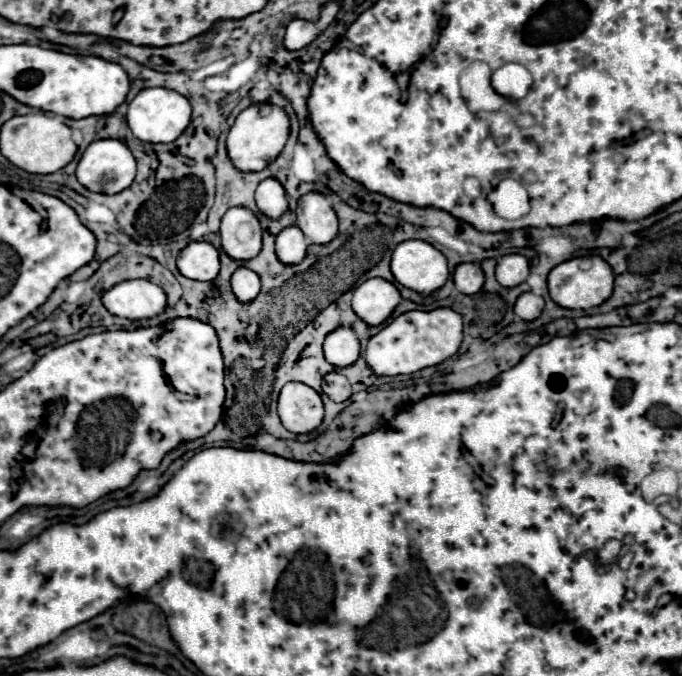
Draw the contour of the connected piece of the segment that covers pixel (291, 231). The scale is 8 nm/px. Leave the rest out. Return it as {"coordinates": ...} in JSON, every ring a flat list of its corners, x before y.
{"coordinates":[[288,226,276,236,276,254,284,264,298,264,304,260,308,240,298,226]]}

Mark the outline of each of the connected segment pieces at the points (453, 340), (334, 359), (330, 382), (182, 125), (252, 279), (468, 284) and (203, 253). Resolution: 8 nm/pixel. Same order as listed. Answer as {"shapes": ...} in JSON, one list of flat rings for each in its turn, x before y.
{"shapes":[[[436,308,430,312,410,310,394,318,388,326,370,338,364,358,376,374,412,374,454,356,462,344,462,328,462,316,452,308]],[[338,326,324,340,324,356,332,366,344,368,358,360,360,342,350,326]],[[328,372,324,376,324,382,322,382,322,390,328,398,332,398,334,402,344,402,350,398,352,390,350,390,350,382,346,376,338,374,338,372]],[[144,88,136,94,136,98,128,106,128,126,132,134,142,142,174,142,190,124,192,106,186,96,170,90,170,88]],[[240,266,232,274,232,292,242,302,254,300,254,296,258,296,258,292,260,292,260,276,254,270,250,270,246,266]],[[464,262,464,264,456,266,454,282,462,294,476,294,482,290,484,272,478,262]],[[190,242,178,254,178,270,192,280,214,280,220,270,218,250,208,242]]]}

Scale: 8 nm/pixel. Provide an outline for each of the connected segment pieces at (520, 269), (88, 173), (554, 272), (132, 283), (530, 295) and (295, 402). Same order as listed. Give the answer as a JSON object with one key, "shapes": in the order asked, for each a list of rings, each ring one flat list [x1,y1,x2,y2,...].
{"shapes":[[[506,254,498,260,496,266,496,280,506,286,518,286,520,282,524,282,530,274,530,266,528,266,528,258,522,254]],[[96,140,82,154,76,176,92,192,118,194,134,182,136,160,120,140]],[[598,254,566,260,566,262,558,264,558,266,554,266,550,270,550,274,548,274,550,296,552,296,552,300,556,304,560,304,564,308,580,308,580,310,594,308,594,306,598,306,598,304,602,304,604,300,610,298,612,288,614,288,614,270]],[[124,280,102,294,102,304,114,316,140,320,166,310,166,294,150,280]],[[524,292,524,294,520,294,520,298,514,306,514,312,522,320,534,320,534,318,540,316,542,308,544,308,544,298,542,296,538,296,534,292]],[[288,382,280,390,278,414,286,430,294,434,308,434,324,418,322,398,314,388,302,382]]]}

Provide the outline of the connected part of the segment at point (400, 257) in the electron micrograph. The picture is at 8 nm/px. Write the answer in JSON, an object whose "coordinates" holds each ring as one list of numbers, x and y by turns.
{"coordinates":[[406,240,398,244,392,256,394,278,416,292,430,294,448,278,448,264,440,250,424,240]]}

